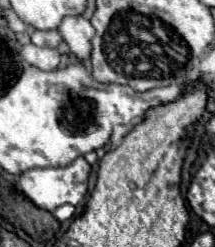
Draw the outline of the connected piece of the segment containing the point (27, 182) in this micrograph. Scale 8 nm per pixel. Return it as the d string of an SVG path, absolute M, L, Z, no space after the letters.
M77 158L65 168L31 168L21 174L19 188L39 208L55 210L63 204L77 206L87 194L89 164Z

